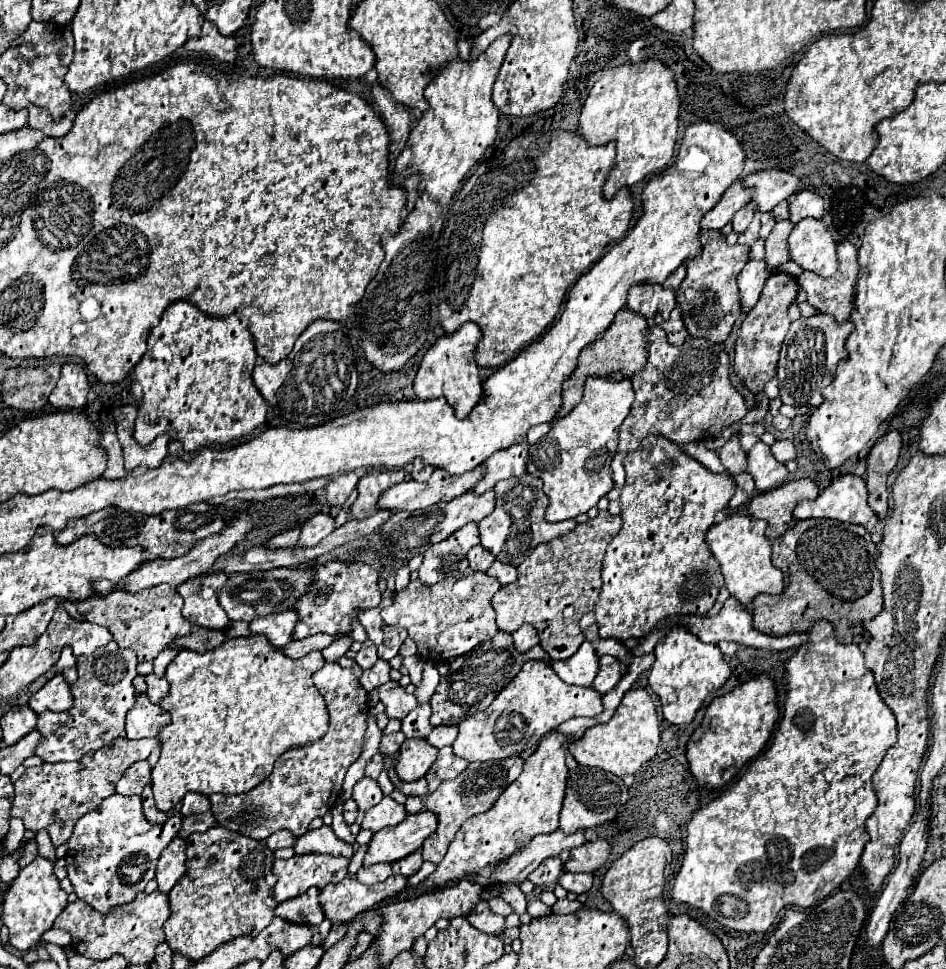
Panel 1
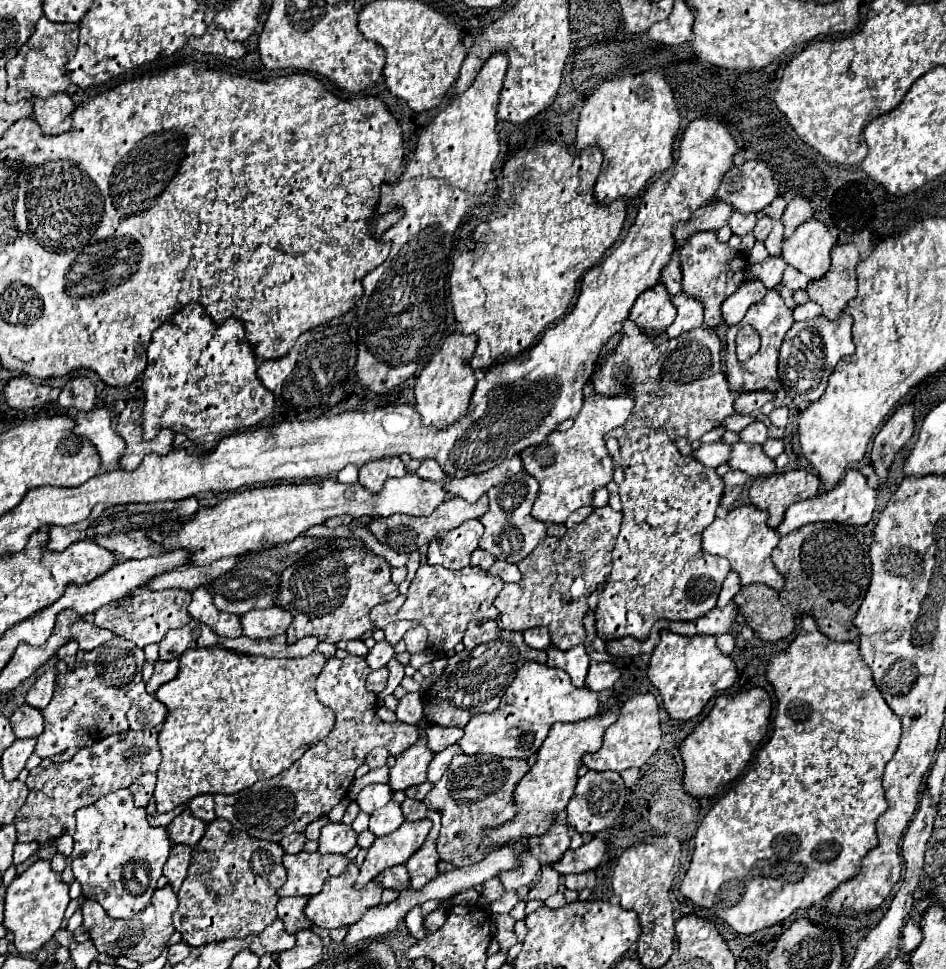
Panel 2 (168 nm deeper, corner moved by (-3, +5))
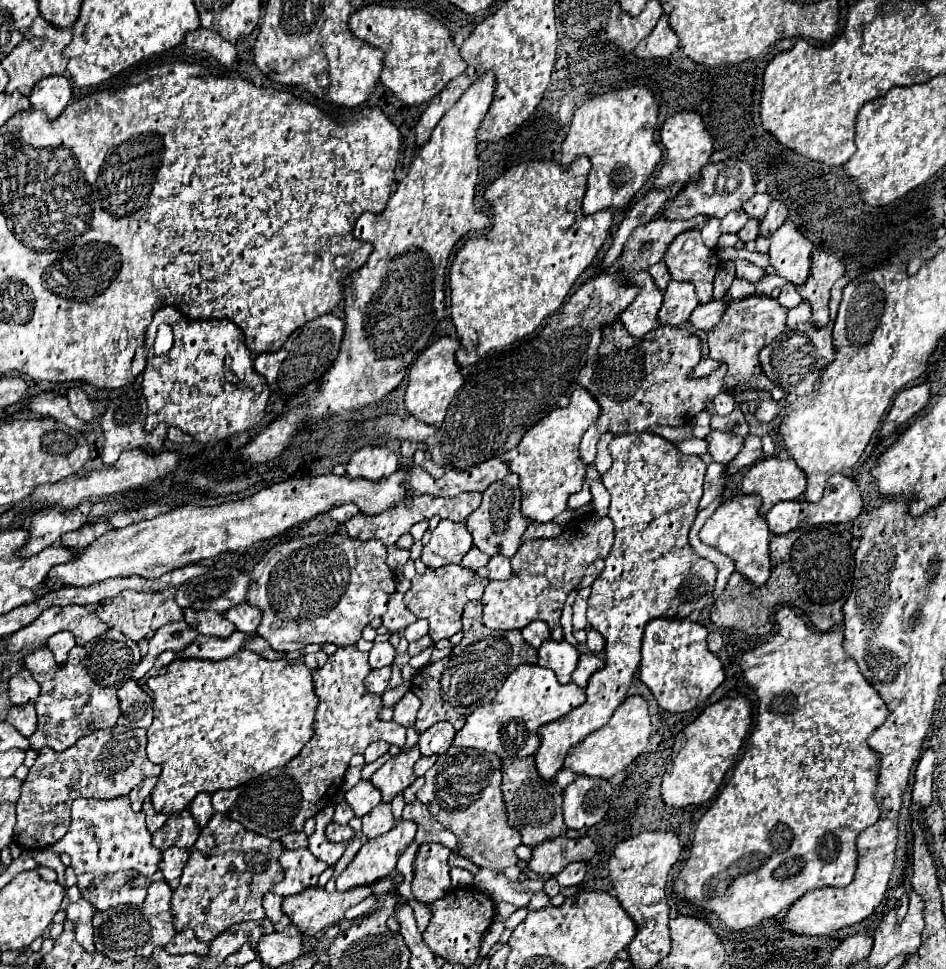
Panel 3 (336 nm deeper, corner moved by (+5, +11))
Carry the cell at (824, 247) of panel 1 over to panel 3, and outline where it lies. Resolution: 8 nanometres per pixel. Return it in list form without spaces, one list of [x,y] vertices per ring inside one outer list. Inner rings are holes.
[[[786,221],[772,237],[770,237],[770,263],[782,275],[794,285],[802,285],[812,267],[812,253],[810,253],[810,241],[804,237],[792,221]]]

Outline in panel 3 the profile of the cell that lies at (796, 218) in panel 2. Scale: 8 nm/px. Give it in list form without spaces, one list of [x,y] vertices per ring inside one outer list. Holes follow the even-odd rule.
[[[772,201],[760,223],[760,235],[770,237],[786,219],[788,219],[788,207],[784,205],[784,201]]]

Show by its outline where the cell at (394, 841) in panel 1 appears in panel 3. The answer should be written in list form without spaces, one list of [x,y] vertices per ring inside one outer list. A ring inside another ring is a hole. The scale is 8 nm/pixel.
[[[398,819],[396,825],[380,835],[380,837],[374,837],[374,839],[368,839],[360,851],[356,853],[356,857],[352,859],[352,863],[342,871],[342,875],[336,879],[336,889],[338,891],[346,891],[350,887],[358,887],[358,885],[370,885],[372,881],[376,881],[376,877],[386,877],[394,871],[396,867],[396,861],[400,859],[400,855],[408,849],[408,845],[414,841],[414,835],[416,835],[416,823],[412,821],[404,821],[404,819]]]

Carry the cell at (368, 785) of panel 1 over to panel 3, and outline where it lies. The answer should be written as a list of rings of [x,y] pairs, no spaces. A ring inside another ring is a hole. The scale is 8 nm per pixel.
[[[358,781],[348,793],[346,793],[346,803],[354,809],[356,817],[366,815],[368,811],[372,811],[372,807],[376,807],[382,801],[380,791],[370,783],[370,781]]]

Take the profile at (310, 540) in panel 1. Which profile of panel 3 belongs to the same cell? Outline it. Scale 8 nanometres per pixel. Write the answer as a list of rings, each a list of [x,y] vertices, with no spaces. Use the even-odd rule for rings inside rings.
[[[346,503],[346,505],[340,505],[340,507],[336,507],[336,509],[330,509],[330,511],[328,511],[328,515],[330,515],[334,521],[344,523],[346,519],[350,519],[350,517],[358,515],[358,509],[356,509],[352,503]]]

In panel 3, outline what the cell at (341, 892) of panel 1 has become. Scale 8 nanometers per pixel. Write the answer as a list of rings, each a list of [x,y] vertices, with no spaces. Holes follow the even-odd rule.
[[[370,885],[352,887],[348,891],[328,893],[324,887],[308,887],[304,893],[284,897],[282,911],[300,929],[300,933],[314,935],[344,919],[346,909],[372,895]]]

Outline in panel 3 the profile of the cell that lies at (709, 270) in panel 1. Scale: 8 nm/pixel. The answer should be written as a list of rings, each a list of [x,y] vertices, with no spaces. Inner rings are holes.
[[[700,229],[680,233],[668,247],[664,263],[670,269],[672,279],[686,281],[696,287],[700,303],[712,301],[712,281],[722,267],[722,259],[714,249],[704,245]]]

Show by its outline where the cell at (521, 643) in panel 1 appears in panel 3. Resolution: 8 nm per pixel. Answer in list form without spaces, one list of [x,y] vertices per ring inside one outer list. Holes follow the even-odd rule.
[[[532,621],[530,625],[526,625],[522,629],[522,637],[524,637],[524,641],[528,641],[528,645],[538,649],[542,645],[542,641],[546,641],[550,637],[550,627],[544,621]]]

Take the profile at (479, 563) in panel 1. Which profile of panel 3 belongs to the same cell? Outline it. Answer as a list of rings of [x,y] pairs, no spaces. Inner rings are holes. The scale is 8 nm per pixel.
[[[472,547],[466,555],[464,555],[464,559],[462,559],[462,563],[460,565],[464,565],[464,567],[468,567],[468,569],[480,569],[480,567],[484,567],[484,565],[488,565],[488,561],[490,561],[490,557],[486,555],[486,553],[480,553],[480,549],[476,549],[476,547]]]

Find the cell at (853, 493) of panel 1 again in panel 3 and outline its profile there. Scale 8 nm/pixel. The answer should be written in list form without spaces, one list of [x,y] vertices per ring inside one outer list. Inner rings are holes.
[[[836,473],[828,479],[826,489],[824,489],[824,497],[818,503],[808,503],[804,499],[796,499],[796,501],[780,501],[776,503],[770,513],[766,515],[766,521],[770,525],[770,531],[774,535],[782,535],[788,533],[796,527],[806,527],[806,525],[820,525],[820,523],[850,523],[852,519],[856,519],[862,511],[862,495],[858,489],[858,483],[842,473]]]

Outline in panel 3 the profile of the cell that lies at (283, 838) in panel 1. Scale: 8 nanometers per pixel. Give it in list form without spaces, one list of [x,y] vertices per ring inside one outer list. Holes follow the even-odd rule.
[[[288,833],[288,835],[284,835],[280,841],[282,841],[282,845],[284,845],[286,849],[300,849],[300,847],[306,847],[306,845],[308,845],[306,839],[308,839],[306,833]]]

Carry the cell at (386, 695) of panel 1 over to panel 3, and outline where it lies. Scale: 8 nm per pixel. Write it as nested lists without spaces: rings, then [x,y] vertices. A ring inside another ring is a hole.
[[[408,691],[396,705],[394,705],[394,719],[404,725],[404,727],[410,727],[414,721],[416,721],[416,711],[420,707],[420,699]]]

